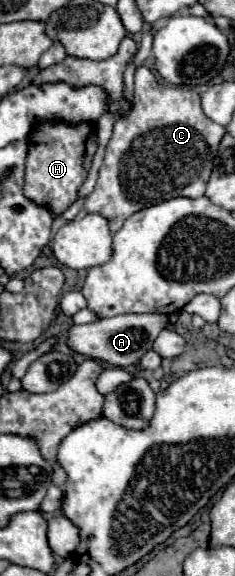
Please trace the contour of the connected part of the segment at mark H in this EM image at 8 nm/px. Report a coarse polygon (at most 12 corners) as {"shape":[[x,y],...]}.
{"shape":[[39,123],[25,195],[61,215],[97,149],[91,125]]}

